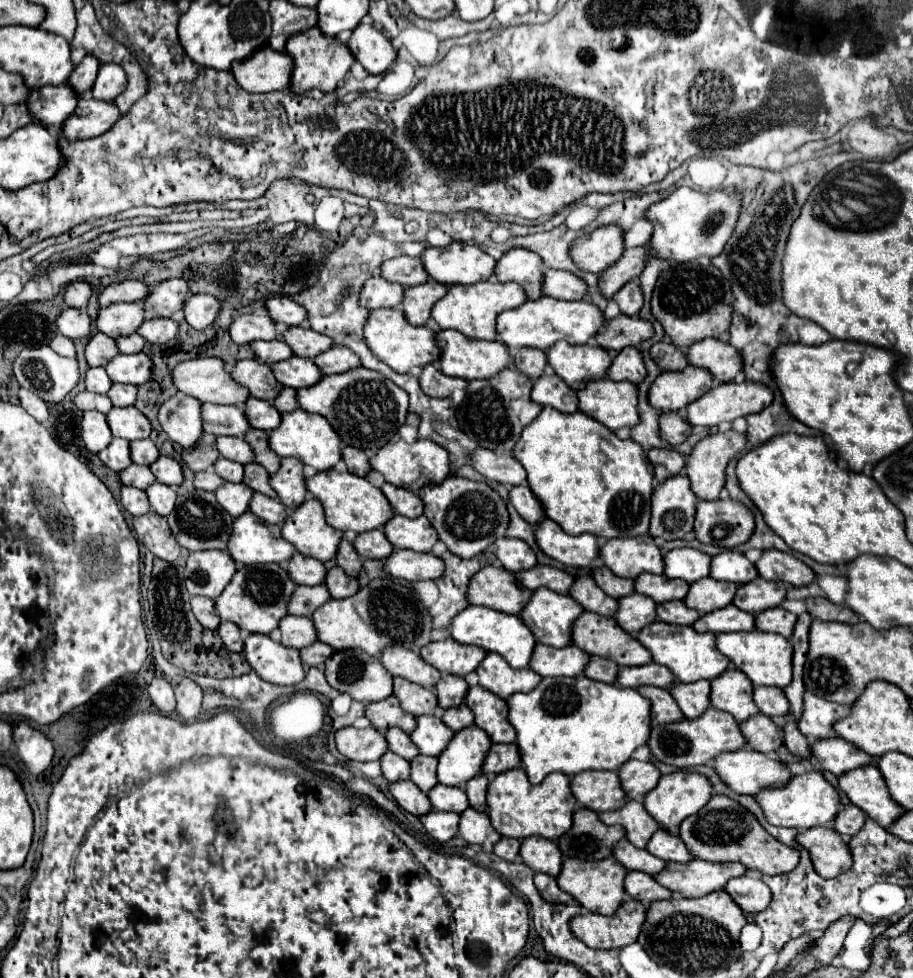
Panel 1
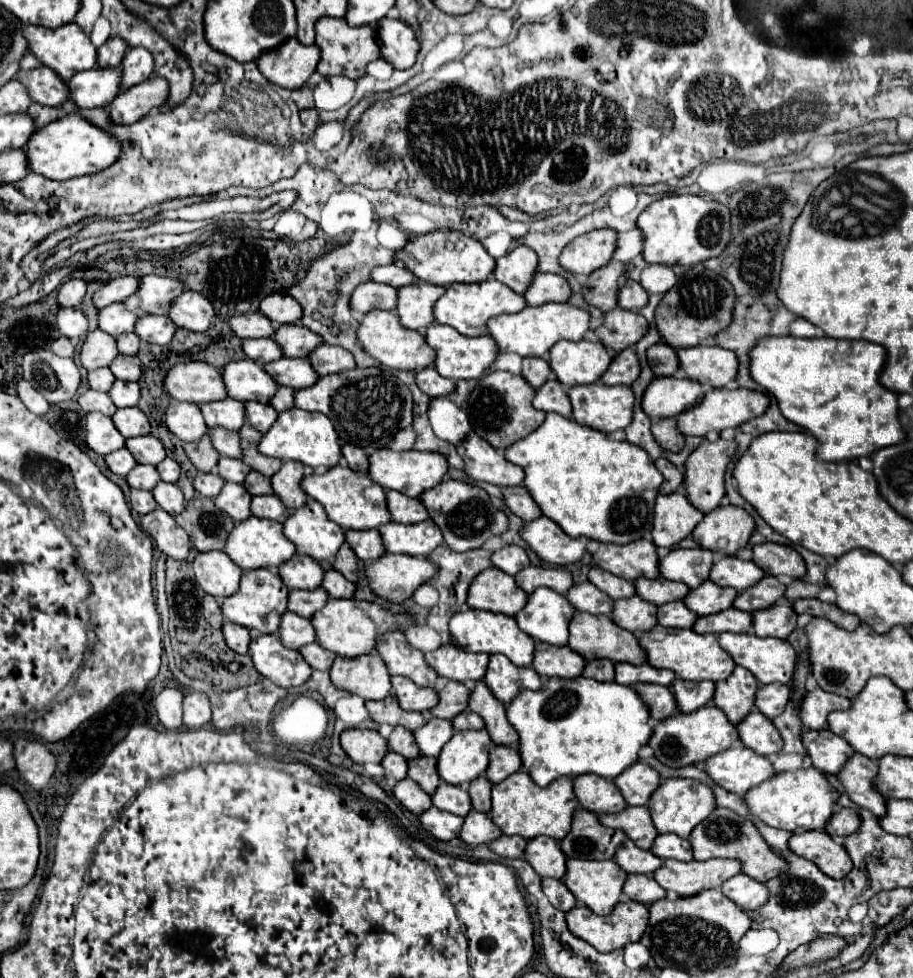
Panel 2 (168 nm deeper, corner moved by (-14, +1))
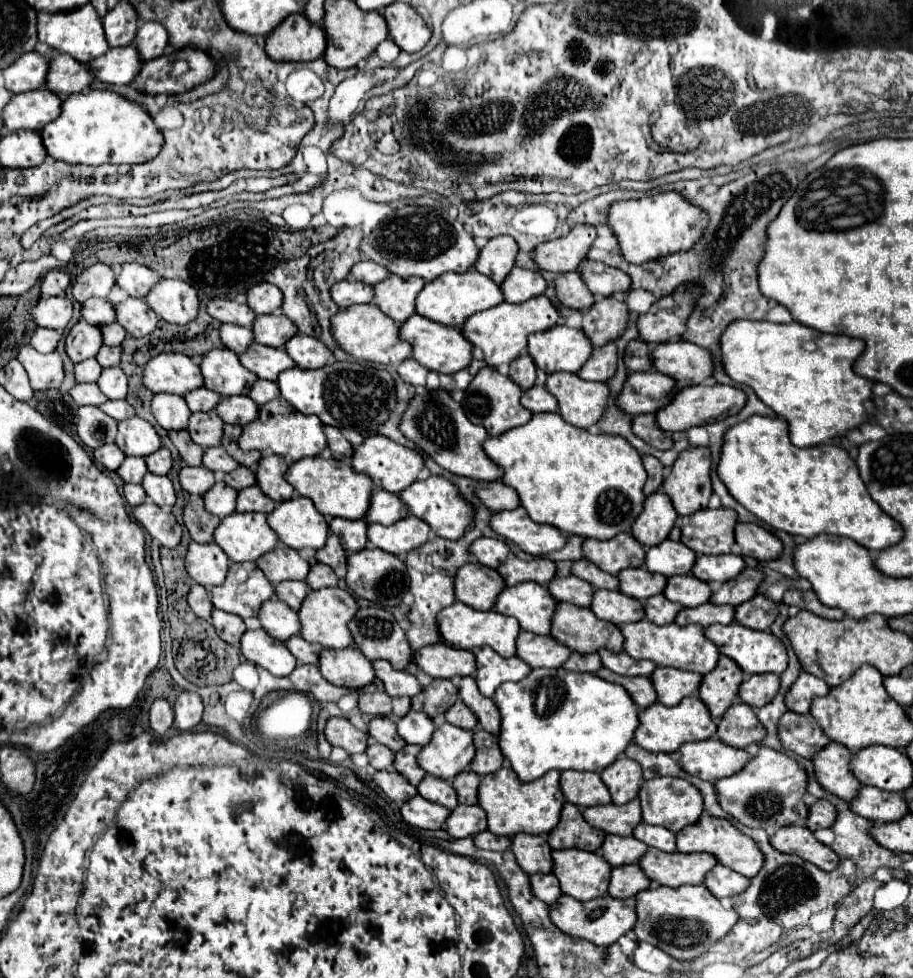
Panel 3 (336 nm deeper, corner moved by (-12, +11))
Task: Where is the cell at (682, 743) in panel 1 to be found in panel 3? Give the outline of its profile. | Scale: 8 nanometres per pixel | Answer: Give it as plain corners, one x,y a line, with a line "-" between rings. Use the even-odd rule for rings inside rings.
690,695
684,697
676,707
666,707
662,703
656,703
640,713
640,727
636,729
634,741
652,753
674,753
680,749
680,745
688,741
704,741
714,737
718,731
716,721
712,719
708,707
702,703
700,697

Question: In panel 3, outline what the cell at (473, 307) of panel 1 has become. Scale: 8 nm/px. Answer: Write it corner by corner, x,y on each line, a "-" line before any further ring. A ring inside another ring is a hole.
470,269
466,273
444,273
438,279
426,283
416,299
416,313
424,315
436,323
442,323
442,325
462,327
464,321
470,315
474,315
476,311
496,307
502,301
504,301
504,293
502,293
500,285
496,285
494,281
488,281
488,277

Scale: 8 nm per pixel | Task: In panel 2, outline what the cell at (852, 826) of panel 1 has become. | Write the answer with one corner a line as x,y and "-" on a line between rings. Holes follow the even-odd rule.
840,809
830,817
830,823
826,823
824,831
834,837
834,835
852,835
860,827
858,813
854,809

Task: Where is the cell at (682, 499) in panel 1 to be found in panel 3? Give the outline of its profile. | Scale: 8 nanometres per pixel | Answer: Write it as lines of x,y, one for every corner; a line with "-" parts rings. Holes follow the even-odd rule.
656,491
646,497
644,513
640,513
636,523
632,525
632,533
642,545
652,547
668,537
676,519
678,513
672,505
672,499
668,499
666,493

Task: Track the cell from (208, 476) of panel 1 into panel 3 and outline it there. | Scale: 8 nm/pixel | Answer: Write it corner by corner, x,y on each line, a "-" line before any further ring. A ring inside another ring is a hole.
182,467
180,473
180,485
190,493
190,495
204,495
214,483
214,473
208,471
206,467

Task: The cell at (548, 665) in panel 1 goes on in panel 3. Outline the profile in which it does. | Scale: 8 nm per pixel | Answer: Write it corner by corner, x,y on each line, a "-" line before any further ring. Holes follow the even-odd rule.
520,631
516,647
516,655
530,667
562,667
572,655
572,651
552,635
534,635
528,631

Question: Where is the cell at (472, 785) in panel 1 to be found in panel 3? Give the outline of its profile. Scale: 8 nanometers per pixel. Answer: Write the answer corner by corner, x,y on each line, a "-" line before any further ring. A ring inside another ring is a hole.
466,769
458,777
454,777
452,785
456,787
460,803
464,803
464,805
476,805
478,803
478,785
480,785
478,773
474,773
472,769

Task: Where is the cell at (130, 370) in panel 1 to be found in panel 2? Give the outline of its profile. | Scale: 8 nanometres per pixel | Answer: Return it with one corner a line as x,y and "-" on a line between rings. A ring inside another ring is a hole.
118,355
112,363
110,363
110,371
114,373
116,379
122,381
138,381
138,377
142,375
142,367
140,361
136,357
126,357
126,355

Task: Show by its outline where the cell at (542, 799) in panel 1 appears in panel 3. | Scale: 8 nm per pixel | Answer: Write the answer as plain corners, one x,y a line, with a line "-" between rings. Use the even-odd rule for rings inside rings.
502,767
500,771
482,777
478,789
478,805
486,811
488,829
496,835
516,835
520,831
546,835
558,825
564,805
564,793
560,791
560,773
552,769
532,783
522,783
510,767

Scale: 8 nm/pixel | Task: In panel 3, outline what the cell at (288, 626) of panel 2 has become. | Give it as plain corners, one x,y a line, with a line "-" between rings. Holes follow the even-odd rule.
276,597
268,599
260,613
258,619
262,623
262,627
276,637
278,641
288,641
288,637
300,635
300,617
296,611
292,611
288,605
284,605
284,601
278,601

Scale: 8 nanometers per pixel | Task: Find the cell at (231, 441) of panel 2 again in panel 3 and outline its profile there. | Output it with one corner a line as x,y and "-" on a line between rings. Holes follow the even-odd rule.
216,411
208,413
192,413
188,433
192,441
196,441
200,447
218,447
224,437
224,421

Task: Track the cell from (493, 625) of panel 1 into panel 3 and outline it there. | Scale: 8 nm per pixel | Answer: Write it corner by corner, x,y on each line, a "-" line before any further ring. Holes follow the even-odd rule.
456,601
454,605
450,605
448,609
440,611
438,617
438,625
440,625
440,635
444,643
450,643
452,647
462,647
472,651
474,647
492,647
496,653
500,653
502,657
512,657
516,655
516,637
520,633
520,625
514,617
502,615
498,611
476,611
460,601

